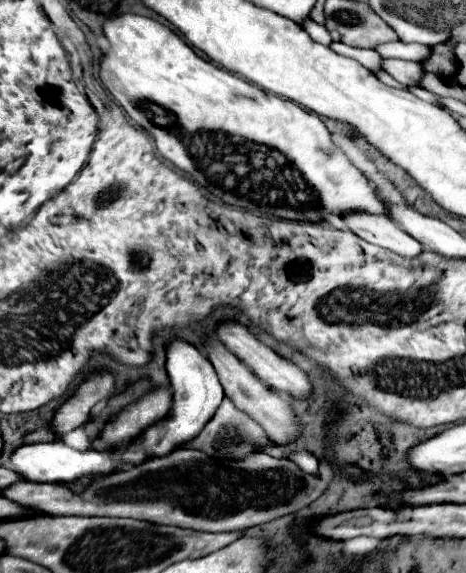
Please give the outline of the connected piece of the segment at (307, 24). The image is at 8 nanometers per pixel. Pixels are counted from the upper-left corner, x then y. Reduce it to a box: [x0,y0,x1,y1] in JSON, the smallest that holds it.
[301,18,331,46]

